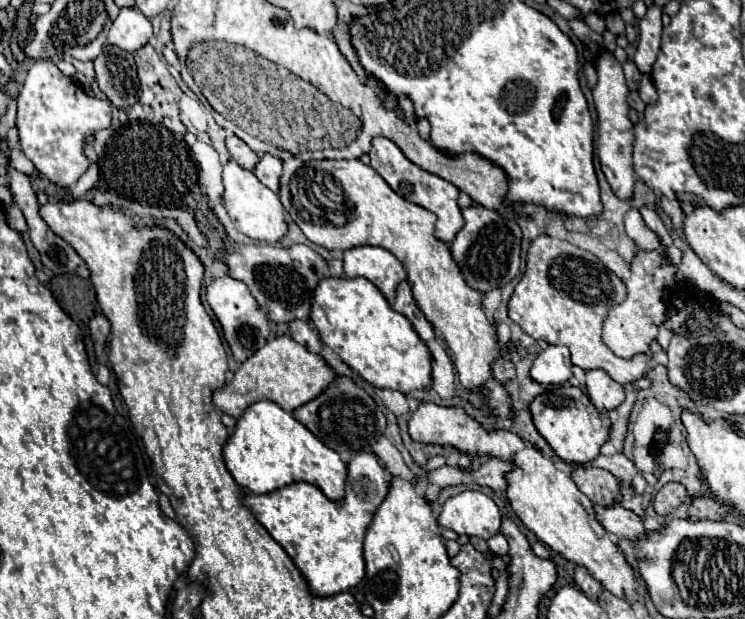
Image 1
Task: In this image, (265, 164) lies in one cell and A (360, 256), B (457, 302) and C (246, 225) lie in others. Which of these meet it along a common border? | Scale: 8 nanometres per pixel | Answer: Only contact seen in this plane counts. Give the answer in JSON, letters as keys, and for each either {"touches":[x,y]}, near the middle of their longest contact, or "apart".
{"A":"apart","B":{"touches":[280,177]},"C":{"touches":[262,182]}}

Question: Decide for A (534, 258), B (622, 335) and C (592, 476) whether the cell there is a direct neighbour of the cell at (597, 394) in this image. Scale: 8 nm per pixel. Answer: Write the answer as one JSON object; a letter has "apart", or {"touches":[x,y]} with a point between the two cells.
{"A":{"touches":[608,374]},"B":"apart","C":"apart"}

